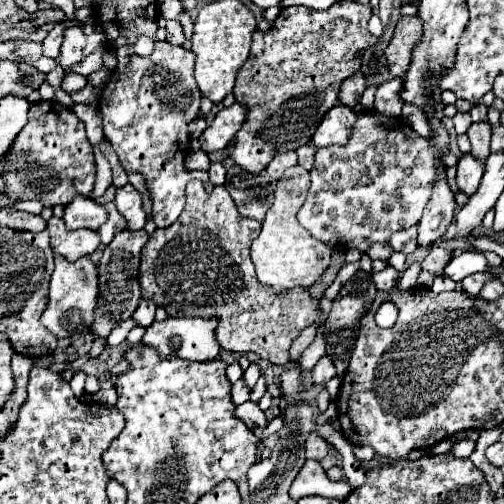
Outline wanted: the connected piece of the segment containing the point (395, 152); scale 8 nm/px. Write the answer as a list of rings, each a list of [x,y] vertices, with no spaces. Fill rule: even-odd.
[[[373,108],[361,110],[345,146],[317,148],[311,168],[309,196],[301,206],[297,220],[311,232],[311,236],[329,244],[331,248],[341,252],[359,250],[361,254],[365,254],[371,244],[387,242],[397,230],[411,228],[421,220],[421,212],[431,198],[433,182],[435,162],[429,150],[429,142],[399,118],[375,112]]]

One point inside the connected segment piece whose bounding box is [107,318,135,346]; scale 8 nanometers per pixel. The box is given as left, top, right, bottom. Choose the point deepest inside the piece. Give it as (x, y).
(119, 334)

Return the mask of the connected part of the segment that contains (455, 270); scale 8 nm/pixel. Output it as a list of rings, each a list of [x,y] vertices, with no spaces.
[[[465,250],[459,256],[453,256],[451,262],[445,266],[445,276],[449,276],[455,282],[459,282],[465,276],[475,274],[475,272],[495,272],[495,274],[499,274],[501,268],[489,268],[485,254],[473,252],[473,250]]]

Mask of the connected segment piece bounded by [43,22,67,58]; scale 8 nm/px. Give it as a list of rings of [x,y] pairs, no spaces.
[[[57,24],[49,34],[47,38],[43,40],[43,54],[49,56],[49,58],[57,58],[59,56],[59,48],[61,48],[61,42],[63,42],[63,32],[65,32],[67,24]]]

